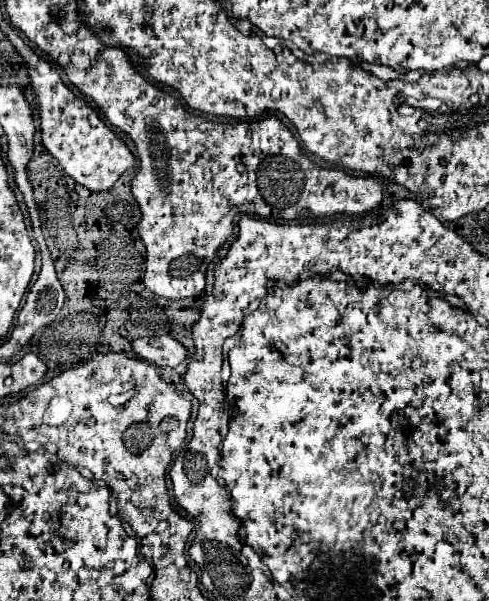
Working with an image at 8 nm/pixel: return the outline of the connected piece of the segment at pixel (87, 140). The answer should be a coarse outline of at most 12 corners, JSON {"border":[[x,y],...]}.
{"border":[[27,66],[41,142],[89,190],[135,166],[51,68]]}

